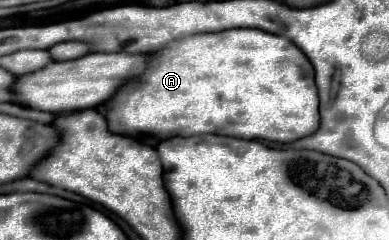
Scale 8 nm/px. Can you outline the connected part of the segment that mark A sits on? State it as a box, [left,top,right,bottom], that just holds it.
[107,28,319,144]

